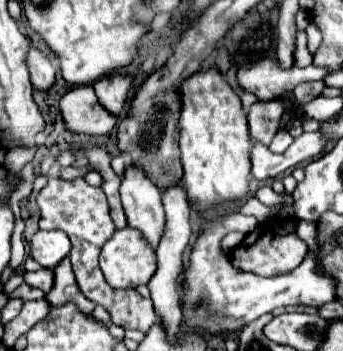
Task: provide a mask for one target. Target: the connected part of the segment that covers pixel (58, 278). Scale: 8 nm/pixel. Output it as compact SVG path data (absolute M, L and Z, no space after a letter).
M63 258L55 268L55 284L51 288L51 292L47 294L47 300L53 304L53 306L61 306L65 302L75 302L81 312L85 314L91 314L93 308L97 306L93 300L87 300L83 296L83 292L79 290L77 282L75 282L75 276L73 276L73 270L71 270L71 262L69 258Z

